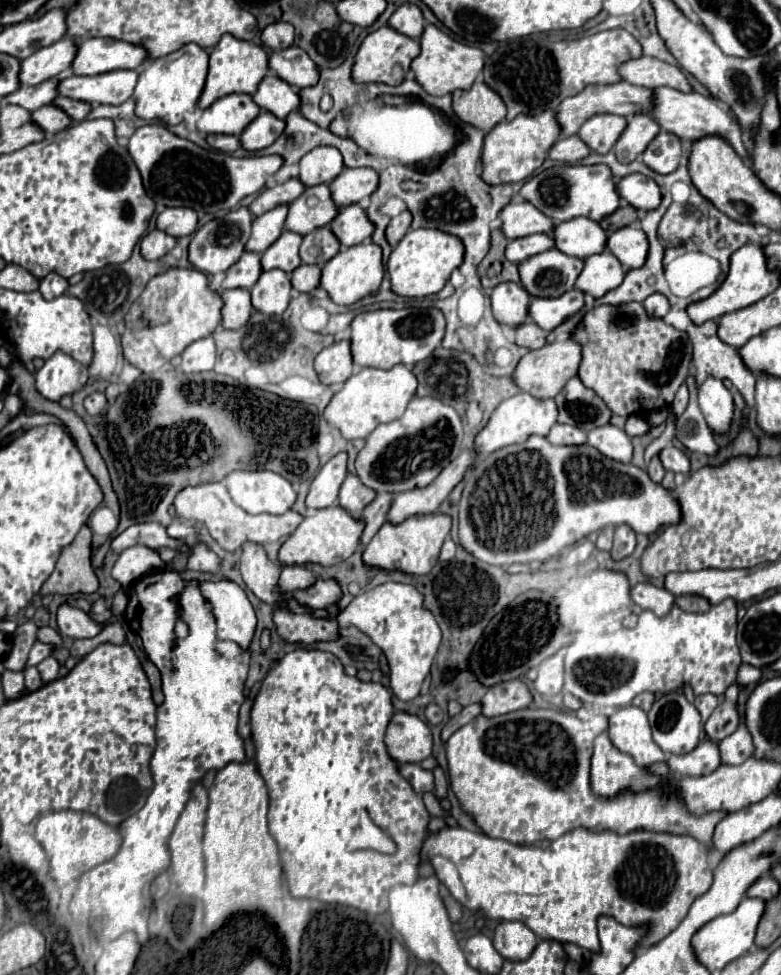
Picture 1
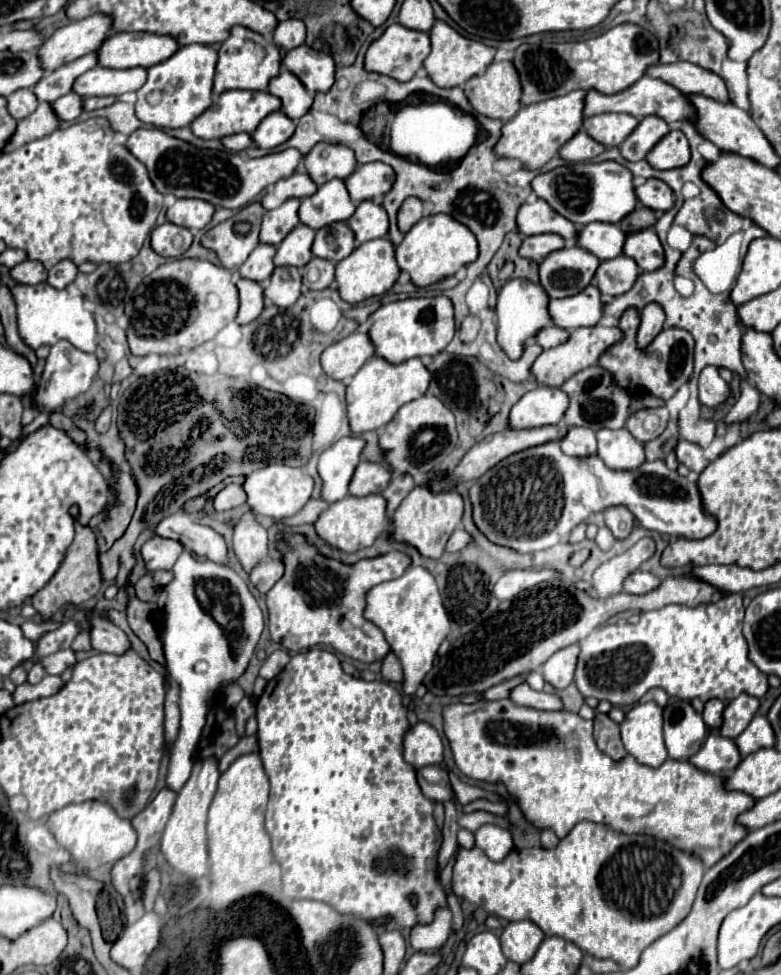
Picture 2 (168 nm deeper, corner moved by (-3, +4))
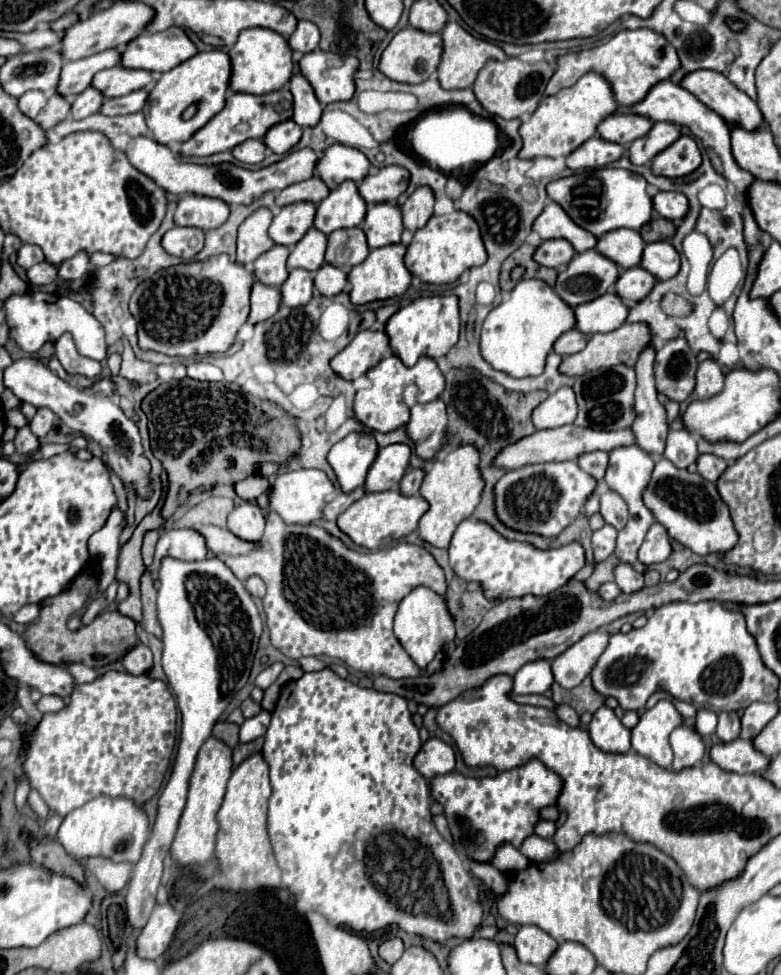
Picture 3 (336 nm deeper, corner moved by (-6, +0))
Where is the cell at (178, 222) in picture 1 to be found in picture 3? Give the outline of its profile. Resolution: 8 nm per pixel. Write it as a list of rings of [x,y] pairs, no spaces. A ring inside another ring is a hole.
[[[189,195],[177,203],[173,219],[175,219],[175,225],[199,227],[203,231],[209,231],[209,229],[221,227],[227,221],[229,213],[231,213],[229,205],[221,199]]]

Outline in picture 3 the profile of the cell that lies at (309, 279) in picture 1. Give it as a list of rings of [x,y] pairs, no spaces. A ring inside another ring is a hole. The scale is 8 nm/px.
[[[325,263],[319,271],[315,271],[313,277],[315,277],[315,287],[325,297],[333,297],[347,289],[347,273],[335,265]]]

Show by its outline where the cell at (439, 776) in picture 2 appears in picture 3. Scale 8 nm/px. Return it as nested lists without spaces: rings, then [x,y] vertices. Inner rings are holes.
[[[531,759],[525,765],[483,779],[465,777],[453,771],[445,777],[437,777],[437,781],[431,781],[431,787],[433,799],[445,807],[443,815],[449,823],[455,851],[463,859],[491,863],[497,847],[511,843],[519,849],[523,841],[535,833],[535,823],[541,819],[539,811],[557,803],[563,781],[539,759]]]

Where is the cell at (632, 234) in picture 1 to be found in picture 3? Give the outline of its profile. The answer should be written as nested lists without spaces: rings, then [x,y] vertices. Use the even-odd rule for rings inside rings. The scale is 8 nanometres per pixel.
[[[657,241],[657,243],[649,243],[645,247],[641,267],[647,269],[649,273],[653,273],[657,277],[657,281],[667,281],[667,279],[675,277],[679,271],[679,265],[681,265],[679,253],[675,251],[675,247],[669,241]]]

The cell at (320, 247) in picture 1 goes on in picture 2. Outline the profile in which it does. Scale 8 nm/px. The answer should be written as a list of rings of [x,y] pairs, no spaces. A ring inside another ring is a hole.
[[[332,223],[316,231],[312,253],[320,259],[338,263],[354,251],[354,233],[346,223]]]

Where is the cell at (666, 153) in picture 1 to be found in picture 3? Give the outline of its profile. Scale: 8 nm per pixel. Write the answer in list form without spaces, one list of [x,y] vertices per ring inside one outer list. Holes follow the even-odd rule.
[[[683,135],[653,159],[651,169],[655,175],[677,179],[693,173],[699,165],[701,165],[701,151],[697,143],[691,137]]]

